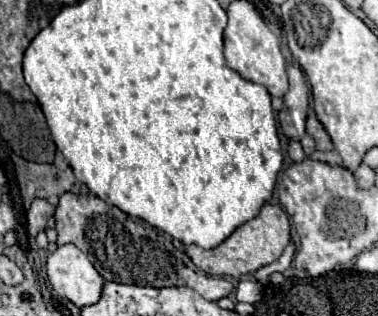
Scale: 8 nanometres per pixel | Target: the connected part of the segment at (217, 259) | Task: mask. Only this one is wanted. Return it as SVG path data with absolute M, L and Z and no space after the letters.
M266 203L258 217L252 221L240 225L226 241L222 241L216 249L202 249L198 245L186 247L186 255L192 259L192 263L212 277L242 277L248 273L258 271L260 267L276 261L284 247L290 243L290 221L288 215L278 205Z

